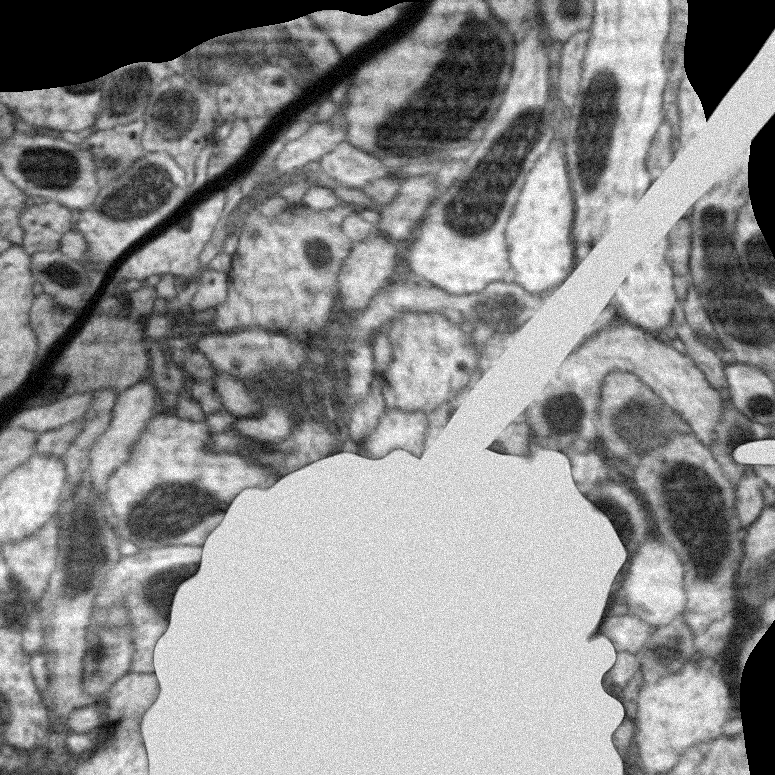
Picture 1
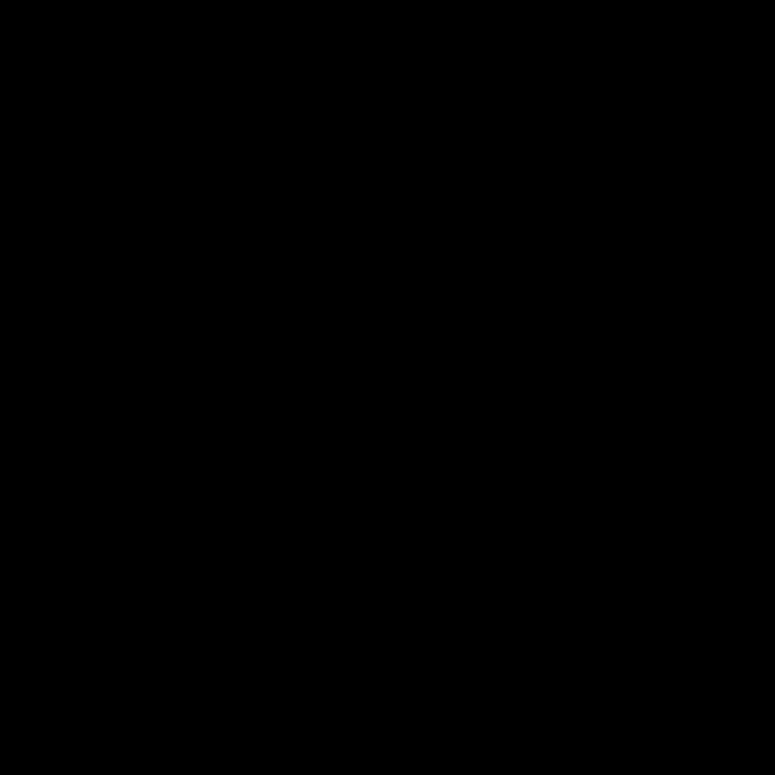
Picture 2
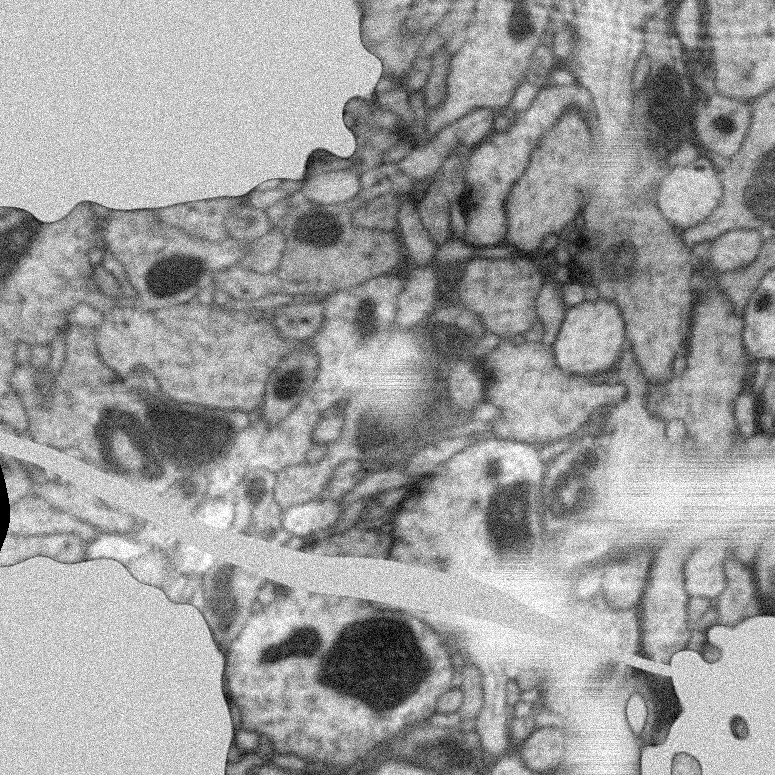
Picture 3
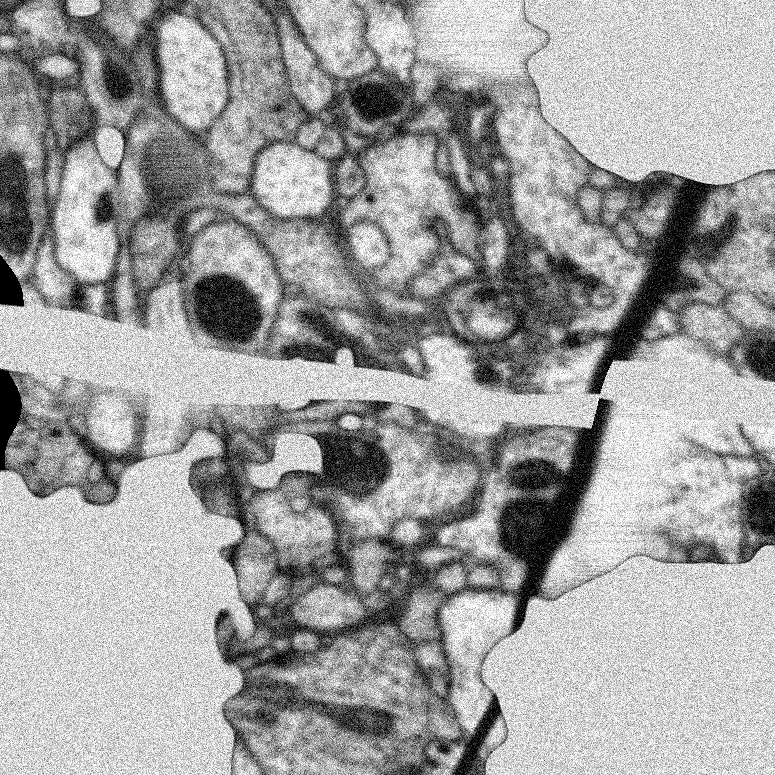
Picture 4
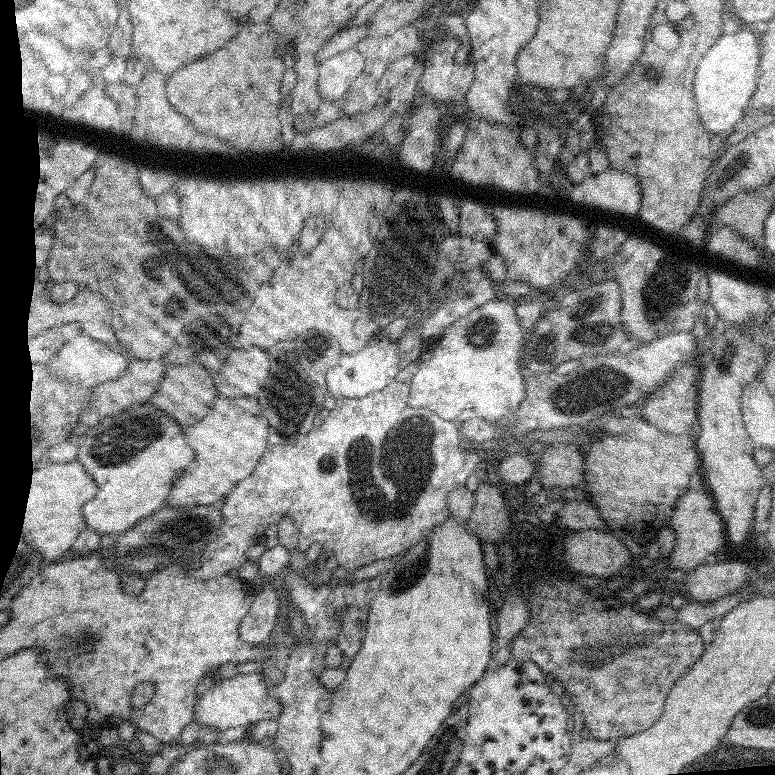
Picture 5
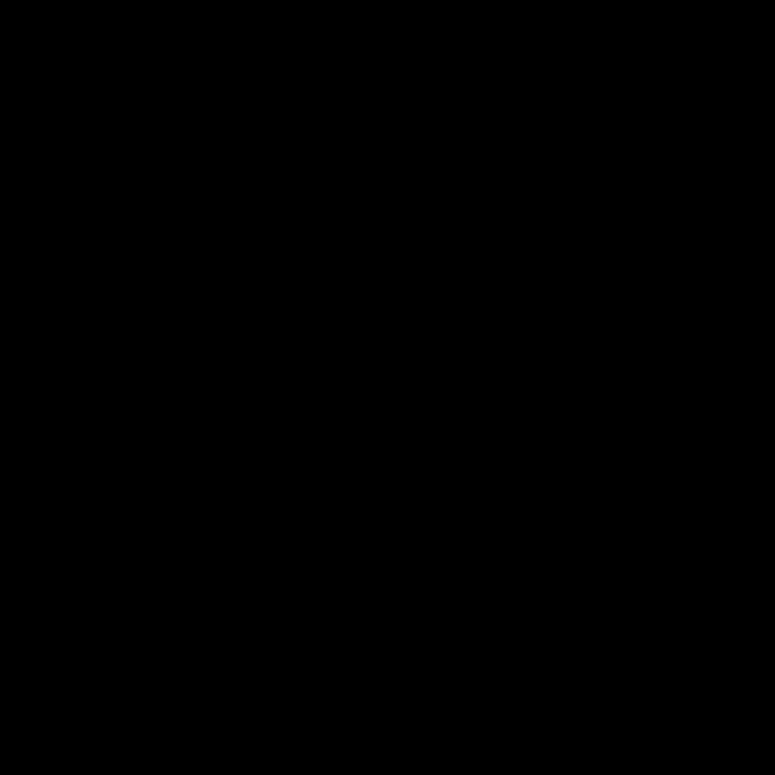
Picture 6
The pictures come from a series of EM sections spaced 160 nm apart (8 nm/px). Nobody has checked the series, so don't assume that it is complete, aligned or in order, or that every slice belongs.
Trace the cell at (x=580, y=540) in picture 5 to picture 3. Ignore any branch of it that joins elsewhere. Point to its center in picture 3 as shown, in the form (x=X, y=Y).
(x=542, y=751)

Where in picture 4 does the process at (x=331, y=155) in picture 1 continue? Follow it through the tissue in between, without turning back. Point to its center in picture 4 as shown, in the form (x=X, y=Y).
(x=387, y=29)

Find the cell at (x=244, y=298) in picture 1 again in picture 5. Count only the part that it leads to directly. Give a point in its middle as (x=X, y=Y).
(x=540, y=227)

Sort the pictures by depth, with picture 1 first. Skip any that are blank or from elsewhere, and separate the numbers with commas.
1, 4, 5, 3

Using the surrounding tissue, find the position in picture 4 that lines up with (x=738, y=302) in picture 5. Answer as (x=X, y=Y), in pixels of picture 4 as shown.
(x=183, y=424)

